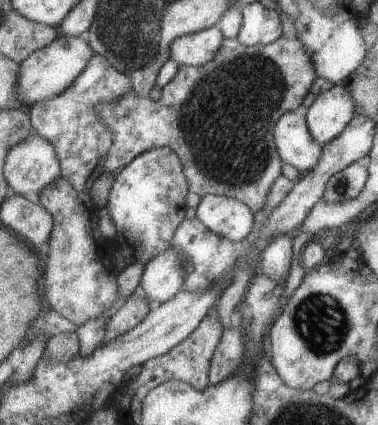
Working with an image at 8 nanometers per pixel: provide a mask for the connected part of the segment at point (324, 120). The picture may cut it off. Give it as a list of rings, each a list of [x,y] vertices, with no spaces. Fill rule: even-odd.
[[[335,84],[317,95],[308,106],[305,120],[313,138],[323,146],[333,140],[355,114],[355,107],[347,88]]]

